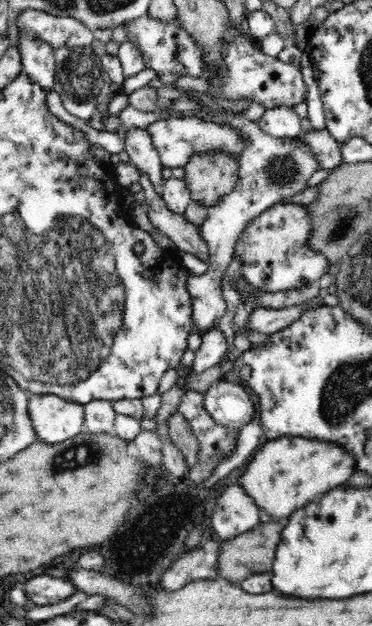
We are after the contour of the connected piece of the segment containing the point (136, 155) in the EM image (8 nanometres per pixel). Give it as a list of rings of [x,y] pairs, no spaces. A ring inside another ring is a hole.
[[[131,128],[124,135],[124,151],[128,154],[130,164],[141,173],[145,174],[151,181],[154,190],[161,195],[161,189],[165,179],[163,179],[159,153],[153,146],[150,136],[143,128]]]

